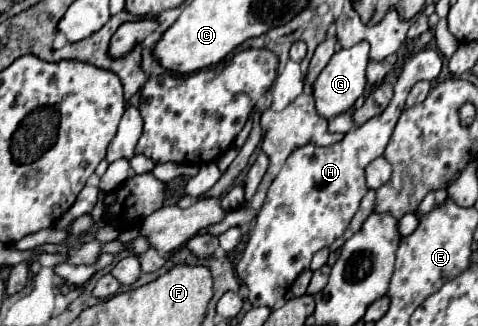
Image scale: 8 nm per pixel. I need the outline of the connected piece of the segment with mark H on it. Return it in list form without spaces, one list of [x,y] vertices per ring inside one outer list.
[[[436,49],[418,51],[402,65],[394,83],[394,97],[382,115],[370,119],[362,127],[350,129],[344,139],[334,145],[316,147],[308,143],[292,151],[284,171],[268,189],[264,207],[256,217],[256,227],[250,233],[242,259],[236,267],[240,281],[250,289],[248,301],[252,307],[278,305],[290,291],[294,279],[310,267],[312,255],[324,247],[330,247],[346,231],[350,219],[358,211],[362,197],[368,191],[364,169],[384,153],[396,119],[404,109],[408,91],[422,79],[436,79],[440,69],[442,57]]]

